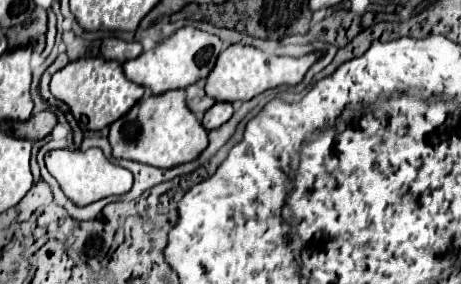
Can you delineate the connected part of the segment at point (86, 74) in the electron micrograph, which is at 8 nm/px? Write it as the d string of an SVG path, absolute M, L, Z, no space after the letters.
M81 58L69 62L65 68L53 74L49 90L55 98L71 108L77 122L83 122L87 130L101 130L127 114L143 96L143 88L125 78L123 68L117 62L107 62L105 58Z

